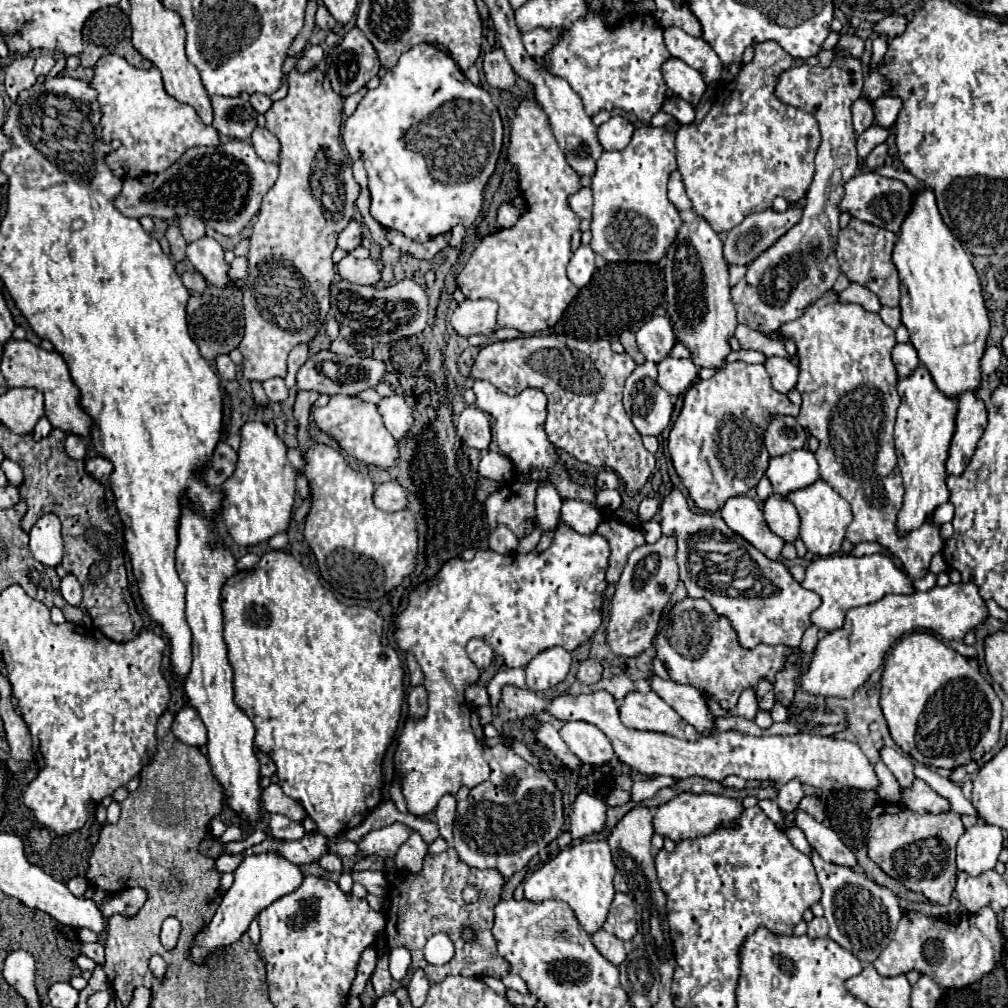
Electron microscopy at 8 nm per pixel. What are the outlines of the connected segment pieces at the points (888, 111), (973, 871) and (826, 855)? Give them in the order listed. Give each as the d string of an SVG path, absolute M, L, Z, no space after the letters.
M878 97L872 101L872 109L874 109L874 119L876 125L884 127L884 129L892 129L898 117L902 103L896 97Z
M976 823L974 827L966 829L956 847L958 869L972 877L994 869L1002 851L1002 841L1004 839L1000 827Z
M794 811L788 813L788 821L796 827L800 827L806 833L808 843L818 851L818 855L828 861L828 863L836 863L842 867L850 867L856 869L858 861L856 855L840 841L840 837L826 825L816 823L808 813L804 811Z

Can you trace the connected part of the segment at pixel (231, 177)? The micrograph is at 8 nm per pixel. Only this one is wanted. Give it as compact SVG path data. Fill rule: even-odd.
M228 141L216 147L194 147L188 149L172 167L168 167L164 173L156 177L152 185L144 185L138 179L126 179L122 193L114 201L118 211L140 219L142 215L150 217L160 217L160 219L174 219L180 215L196 215L198 219L204 219L204 225L214 229L220 235L234 237L240 235L242 229L248 225L248 221L258 213L262 197L268 193L268 189L276 183L278 179L278 165L276 163L266 163L262 161L254 147L248 141Z

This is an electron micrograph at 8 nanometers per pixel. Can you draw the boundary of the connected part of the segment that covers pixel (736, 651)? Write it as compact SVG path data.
M686 597L674 607L670 607L662 619L656 633L656 655L664 663L672 681L692 685L700 691L704 699L714 697L722 709L732 711L744 689L756 689L762 679L776 683L776 675L784 671L788 655L804 657L804 651L786 645L758 645L754 649L744 649L738 643L738 635L732 623L718 615L706 599Z

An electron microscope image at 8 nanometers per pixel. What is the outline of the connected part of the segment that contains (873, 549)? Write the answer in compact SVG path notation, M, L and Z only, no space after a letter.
M858 543L848 555L852 557L862 557L862 555L874 555L874 553L884 553L888 557L892 557L888 551L884 551L884 547L880 547L878 543Z

